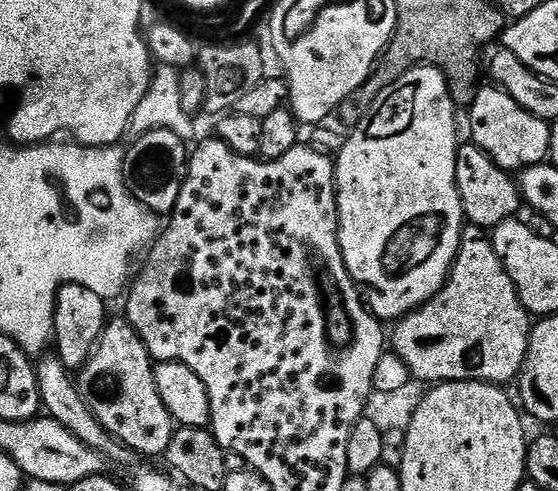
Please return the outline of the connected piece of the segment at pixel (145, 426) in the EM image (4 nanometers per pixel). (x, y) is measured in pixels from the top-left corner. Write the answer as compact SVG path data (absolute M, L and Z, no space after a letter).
M125 319L107 320L106 329L101 339L94 346L94 351L85 365L76 373L76 384L84 403L92 407L92 415L100 419L102 426L108 430L117 441L133 449L135 454L146 457L161 458L165 454L168 443L172 443L172 435L176 428L174 417L164 407L164 399L160 399L160 391L156 387L154 378L155 362L150 356L148 347L140 339L140 335L132 328L130 322Z

